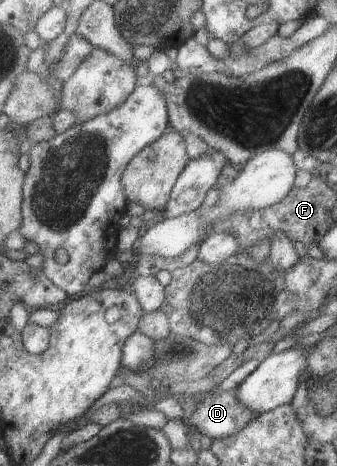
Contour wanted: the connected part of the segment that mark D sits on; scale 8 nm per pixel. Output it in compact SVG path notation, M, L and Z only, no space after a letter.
M238 386L229 390L215 388L211 392L193 394L195 409L188 417L183 417L186 426L195 428L197 433L205 435L211 441L241 430L259 414L251 412L245 404L239 402L237 391Z

